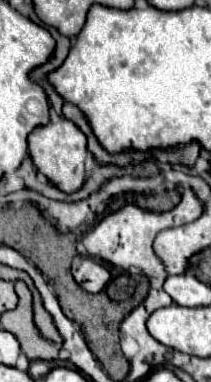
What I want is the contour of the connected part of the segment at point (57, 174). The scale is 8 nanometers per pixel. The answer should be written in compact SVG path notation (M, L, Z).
M61 119L57 123L47 123L43 127L37 127L29 135L29 155L35 163L35 167L47 175L49 181L53 181L61 191L73 193L77 191L85 181L85 157L87 157L87 139L81 133L81 129L69 121Z

